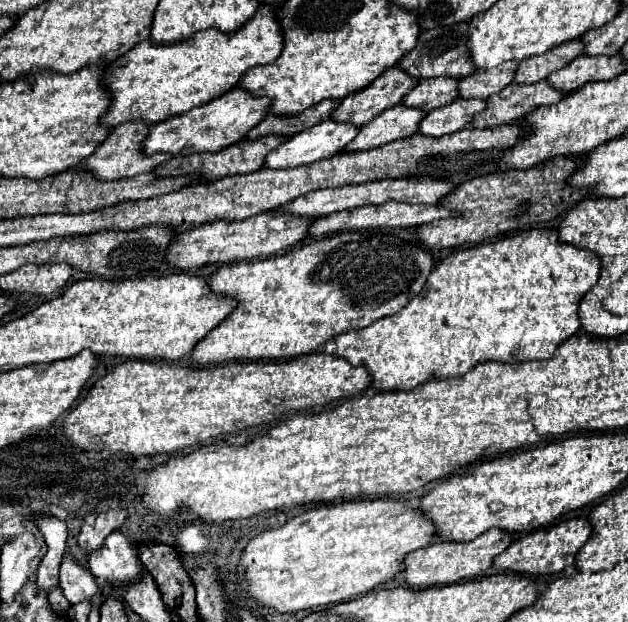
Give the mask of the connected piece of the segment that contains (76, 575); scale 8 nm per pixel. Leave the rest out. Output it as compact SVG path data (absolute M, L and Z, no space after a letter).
M65 554L63 562L61 562L59 586L71 604L91 600L97 592L95 578L89 574L89 570L85 570L77 562L73 562L69 554Z

